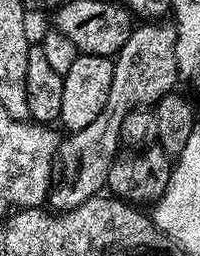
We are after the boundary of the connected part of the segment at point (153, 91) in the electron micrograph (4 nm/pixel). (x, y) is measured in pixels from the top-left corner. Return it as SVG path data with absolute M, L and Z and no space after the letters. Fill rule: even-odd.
M150 19L131 28L124 47L120 47L113 58L112 83L100 115L96 115L88 127L80 127L66 135L70 137L61 138L56 154L56 176L48 194L51 210L67 213L72 207L80 207L80 203L99 196L106 189L108 171L120 151L122 124L126 116L137 109L155 106L162 96L175 92L174 84L179 84L177 38L178 32L166 19Z

